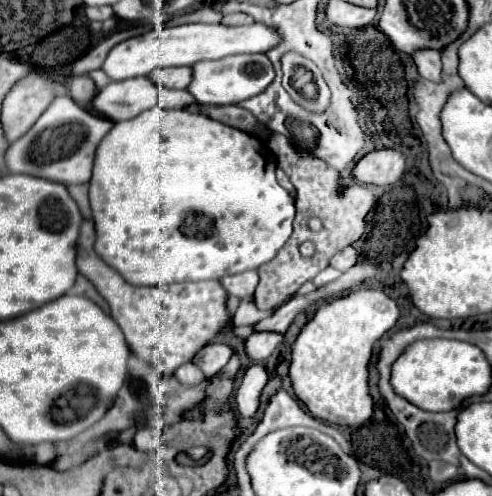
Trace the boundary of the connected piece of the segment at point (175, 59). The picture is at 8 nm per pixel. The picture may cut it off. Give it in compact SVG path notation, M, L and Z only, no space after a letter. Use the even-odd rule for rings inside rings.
M189 23L179 27L165 27L161 31L149 31L139 37L131 37L111 49L101 67L113 81L123 81L129 78L151 75L159 67L179 67L193 65L205 59L221 59L225 55L239 53L267 53L281 43L281 35L277 29L265 23L251 23L243 27L227 27L223 23Z

